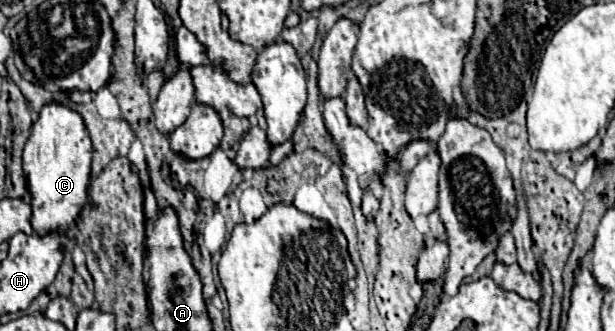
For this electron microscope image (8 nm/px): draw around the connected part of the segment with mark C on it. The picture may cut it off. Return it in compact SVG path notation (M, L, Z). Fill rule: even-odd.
M58 100L46 102L38 114L38 120L30 128L22 154L22 168L32 198L32 228L36 234L52 230L66 232L70 222L78 218L88 196L90 162L92 142L82 116Z

